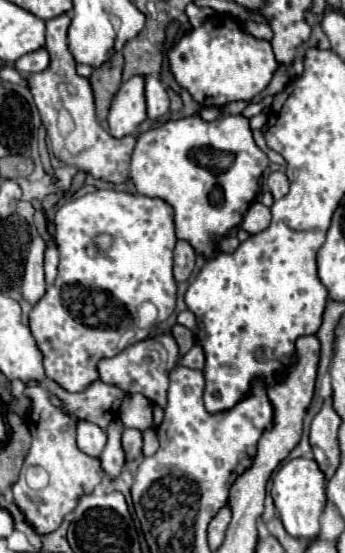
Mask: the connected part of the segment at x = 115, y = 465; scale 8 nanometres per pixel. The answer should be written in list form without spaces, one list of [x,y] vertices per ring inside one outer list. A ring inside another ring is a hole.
[[[115,418],[107,428],[107,446],[99,456],[101,468],[111,480],[115,480],[125,466],[125,454],[121,450],[121,434],[123,434],[123,422]]]

